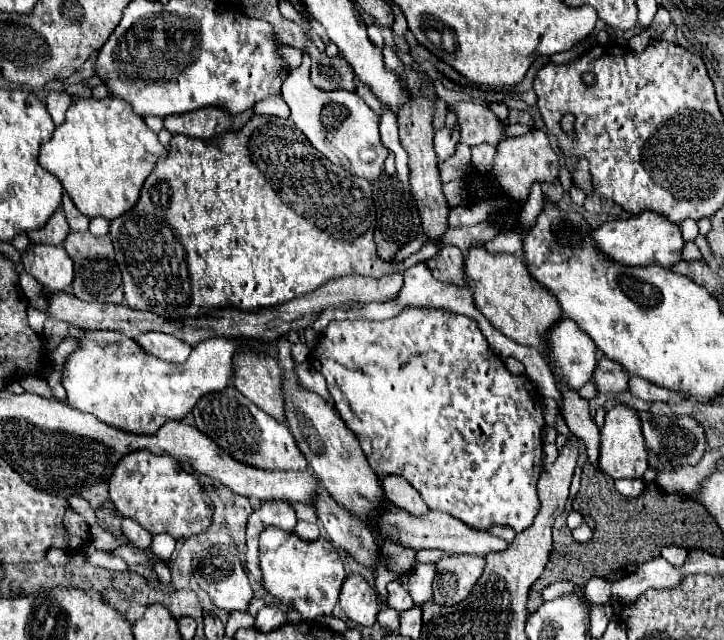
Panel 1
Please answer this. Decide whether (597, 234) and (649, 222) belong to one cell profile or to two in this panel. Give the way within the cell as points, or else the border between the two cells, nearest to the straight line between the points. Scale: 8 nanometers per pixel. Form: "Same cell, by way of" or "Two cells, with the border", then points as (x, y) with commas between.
Same cell, by way of (639, 236)

